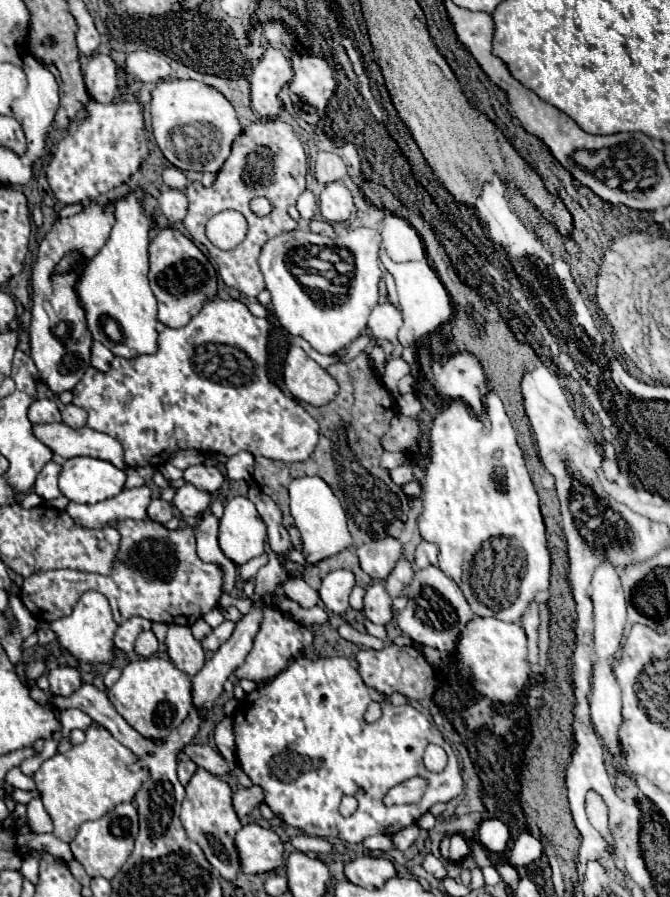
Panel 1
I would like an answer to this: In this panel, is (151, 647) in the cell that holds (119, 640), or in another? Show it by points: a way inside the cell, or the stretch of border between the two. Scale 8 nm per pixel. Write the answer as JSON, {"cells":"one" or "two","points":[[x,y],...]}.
{"cells":"two","points":[[133,654],[137,636],[141,632],[152,630]]}

